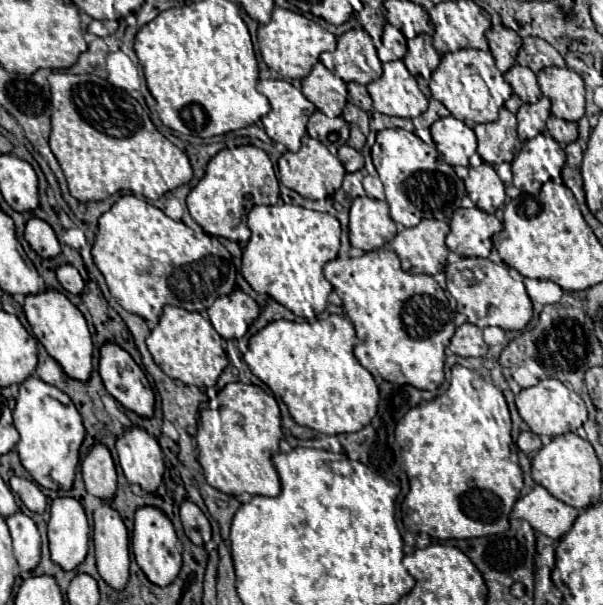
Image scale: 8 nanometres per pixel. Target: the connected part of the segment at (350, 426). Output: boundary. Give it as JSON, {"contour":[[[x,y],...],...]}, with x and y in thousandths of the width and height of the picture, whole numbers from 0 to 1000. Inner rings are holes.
{"contour":[[[547,519],[544,529],[524,529],[517,536],[458,529],[415,559],[415,572],[411,582],[405,585],[405,595],[415,615],[428,621],[454,648],[454,655],[464,655],[471,661],[484,691],[498,704],[511,704],[534,717],[594,714],[604,704],[610,704],[614,694],[624,688],[630,651],[617,618],[590,595],[587,572],[590,572],[587,539],[580,529],[561,519]]]}

